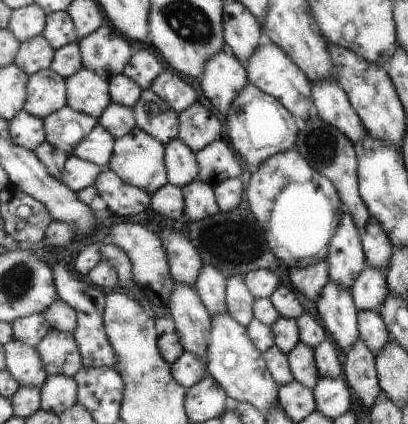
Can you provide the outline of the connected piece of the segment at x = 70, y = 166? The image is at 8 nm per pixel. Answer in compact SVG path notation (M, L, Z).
M71 155L63 174L63 182L75 192L87 190L96 184L106 168L77 155Z

